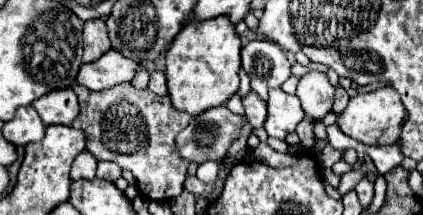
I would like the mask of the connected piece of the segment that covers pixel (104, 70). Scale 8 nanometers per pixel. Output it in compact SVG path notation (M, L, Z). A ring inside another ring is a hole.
M111 49L95 63L81 65L77 83L85 85L91 91L103 91L103 89L115 87L119 83L131 81L135 77L137 67L139 67L137 61L131 61L131 59L123 57L119 51Z

